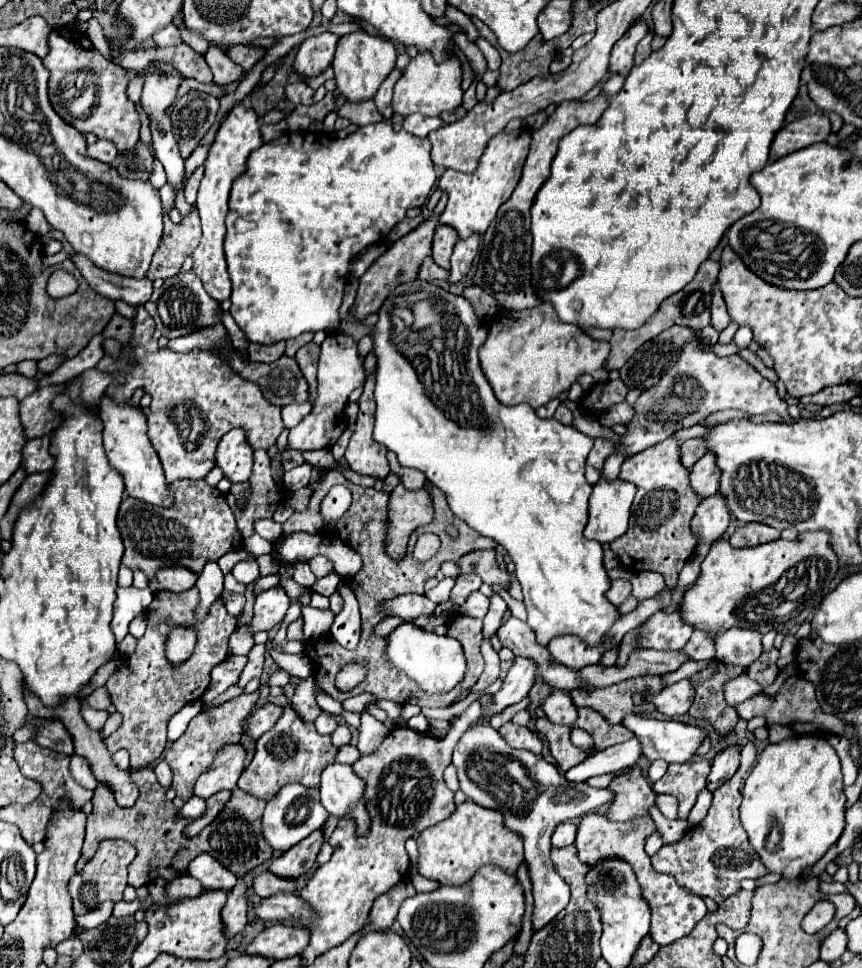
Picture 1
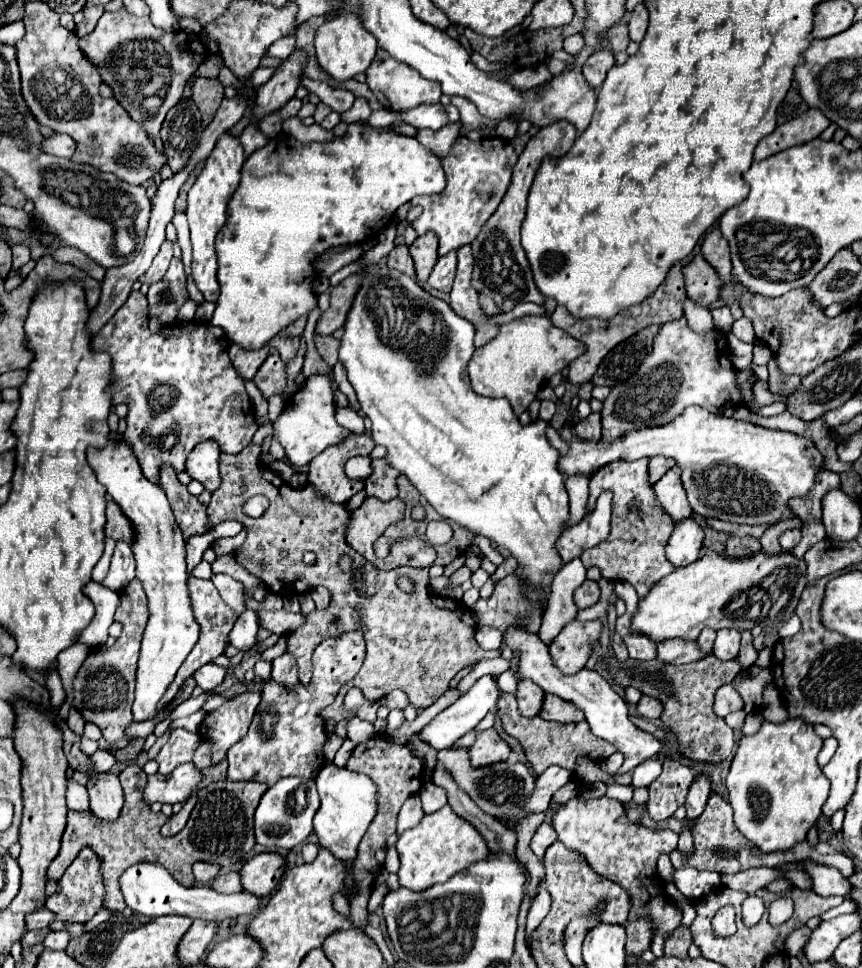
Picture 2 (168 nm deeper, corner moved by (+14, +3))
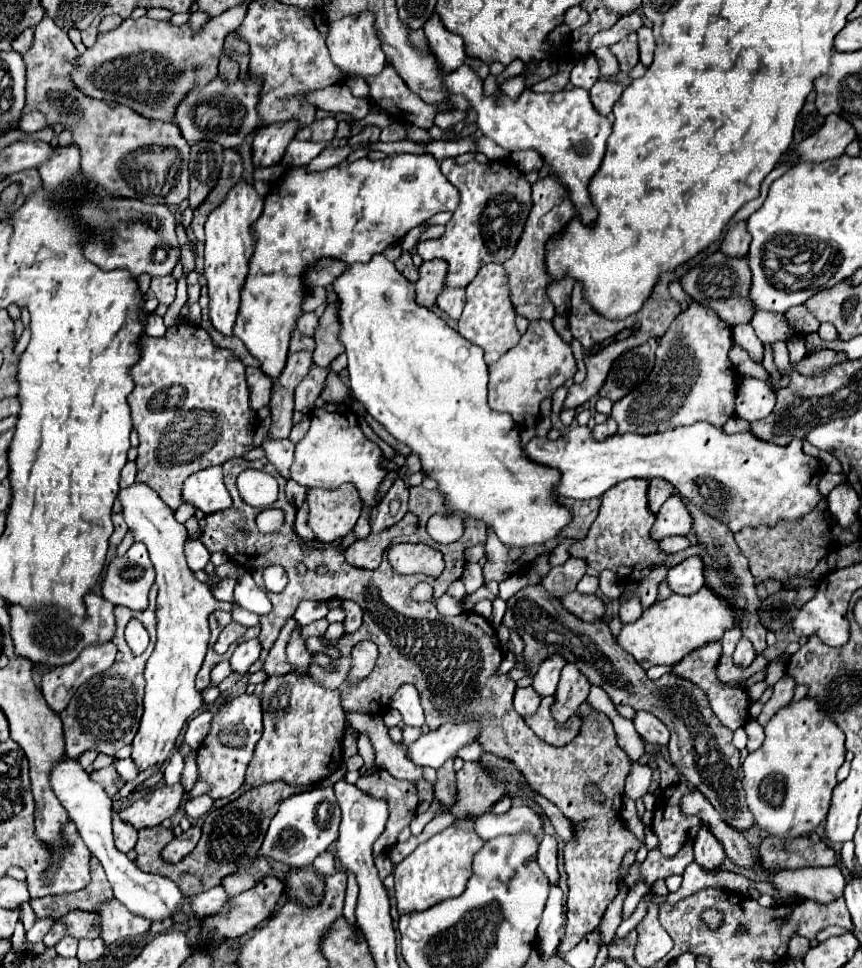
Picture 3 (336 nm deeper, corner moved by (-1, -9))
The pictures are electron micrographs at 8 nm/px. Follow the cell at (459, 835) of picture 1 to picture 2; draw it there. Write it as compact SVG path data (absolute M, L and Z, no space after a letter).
M448 804L434 814L426 814L418 826L404 830L396 842L396 850L400 856L398 882L400 886L416 892L422 892L440 882L448 882L456 872L488 856L484 838L476 832L476 828L472 828L472 824L456 816Z

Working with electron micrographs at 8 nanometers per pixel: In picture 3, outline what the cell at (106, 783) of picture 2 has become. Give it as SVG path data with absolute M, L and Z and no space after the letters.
M113 810L113 834L115 834L115 846L121 852L129 852L137 844L137 830L119 818L119 812Z

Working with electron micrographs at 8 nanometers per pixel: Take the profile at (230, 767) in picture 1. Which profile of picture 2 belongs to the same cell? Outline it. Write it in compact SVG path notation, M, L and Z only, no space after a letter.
M192 762L180 764L168 776L162 774L148 776L144 788L144 802L146 804L186 802L198 782L200 782L200 772L194 768L194 764Z

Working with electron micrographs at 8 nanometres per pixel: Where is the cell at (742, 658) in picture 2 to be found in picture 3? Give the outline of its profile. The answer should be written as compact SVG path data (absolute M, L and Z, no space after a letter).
M685 500L685 504L693 512L697 542L707 546L707 550L701 554L703 560L705 560L705 584L711 586L711 590L715 590L719 596L727 598L727 602L731 606L739 608L745 614L745 618L741 620L743 636L751 640L751 644L755 648L755 654L763 654L763 650L767 648L767 644L765 644L767 630L759 624L759 620L755 620L755 612L757 612L757 606L759 606L759 598L755 594L755 578L749 572L747 558L739 552L739 546L735 544L733 532L725 524L719 524L719 520L711 520L711 516L707 516L703 510L693 508L693 504L689 500Z

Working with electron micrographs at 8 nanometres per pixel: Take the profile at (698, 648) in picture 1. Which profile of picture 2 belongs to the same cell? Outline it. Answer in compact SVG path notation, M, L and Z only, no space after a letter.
M712 628L702 630L700 636L698 636L700 648L702 648L704 652L710 652L710 650L712 650L712 644L714 644L714 638L716 638L716 630L712 630Z

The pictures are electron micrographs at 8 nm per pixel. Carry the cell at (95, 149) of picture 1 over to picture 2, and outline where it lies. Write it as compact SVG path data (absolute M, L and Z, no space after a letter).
M54 134L54 136L42 140L40 150L46 152L46 154L52 154L52 156L70 158L76 150L76 142L68 134Z

